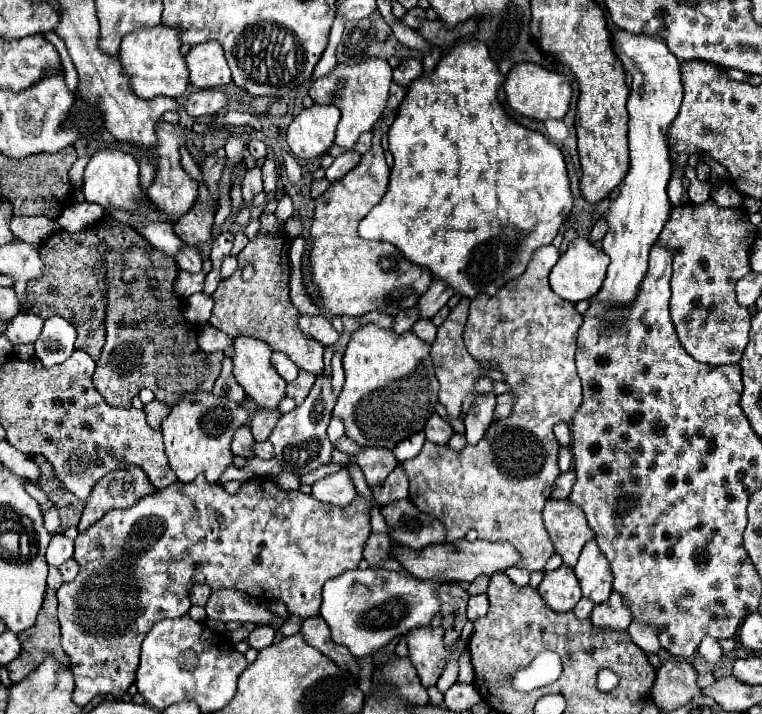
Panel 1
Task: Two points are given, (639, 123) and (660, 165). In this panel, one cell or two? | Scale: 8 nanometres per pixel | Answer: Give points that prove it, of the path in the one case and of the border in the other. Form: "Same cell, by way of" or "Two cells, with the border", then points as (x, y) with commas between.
Same cell, by way of (650, 143)

